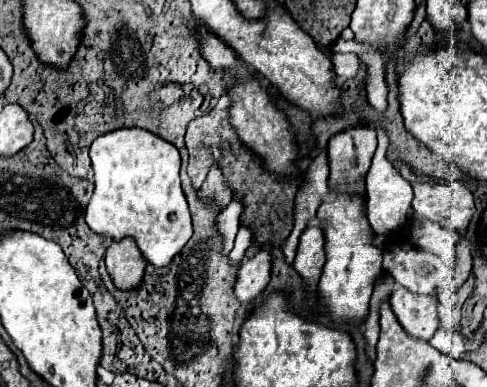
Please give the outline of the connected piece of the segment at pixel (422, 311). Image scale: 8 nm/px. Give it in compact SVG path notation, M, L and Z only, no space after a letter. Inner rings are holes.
M401 284L395 286L391 298L389 298L391 310L409 330L411 336L429 340L435 330L439 328L439 308L441 308L441 298L439 296L425 296L425 294L415 294L405 290Z

